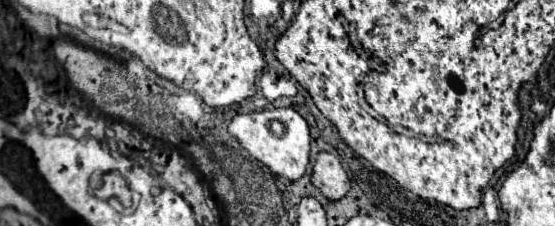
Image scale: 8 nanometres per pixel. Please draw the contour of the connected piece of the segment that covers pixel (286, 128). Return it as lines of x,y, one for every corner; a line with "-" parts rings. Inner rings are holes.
292,107
254,111
248,115
236,115
228,125
230,135
234,135
240,145
260,163
268,165
268,169
286,179
300,179
306,173
310,163
310,129
306,119
296,113

